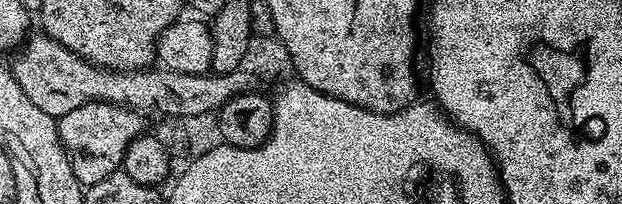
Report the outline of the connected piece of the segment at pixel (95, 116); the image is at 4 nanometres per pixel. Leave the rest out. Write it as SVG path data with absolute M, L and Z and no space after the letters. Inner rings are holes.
M87 101L82 107L74 107L74 111L66 111L66 115L59 117L60 138L81 186L98 183L98 179L106 179L106 175L123 166L130 143L145 132L144 121L145 118L135 109L127 109L112 101Z

